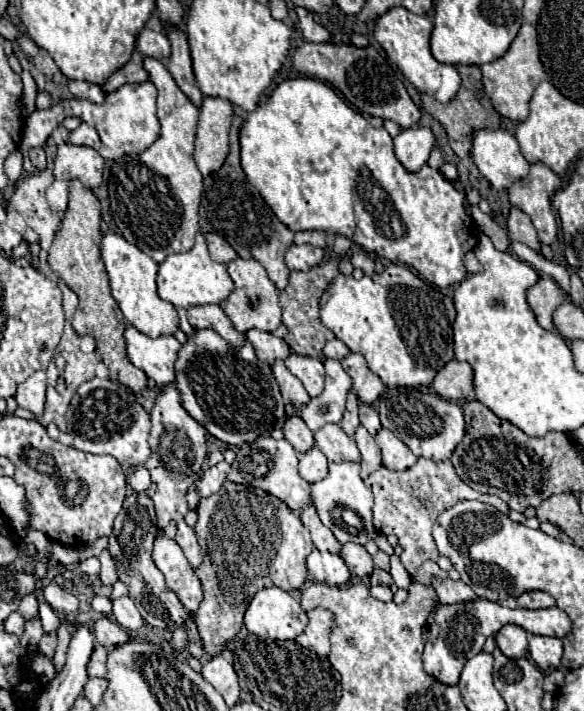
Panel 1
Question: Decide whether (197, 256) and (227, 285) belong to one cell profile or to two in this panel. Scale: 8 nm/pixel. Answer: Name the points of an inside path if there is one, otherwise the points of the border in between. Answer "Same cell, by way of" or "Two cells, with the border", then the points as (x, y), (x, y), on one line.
Same cell, by way of (219, 285)

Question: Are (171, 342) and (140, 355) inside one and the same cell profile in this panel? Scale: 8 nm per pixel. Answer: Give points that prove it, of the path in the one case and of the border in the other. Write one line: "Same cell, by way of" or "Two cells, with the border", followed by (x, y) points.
Same cell, by way of (162, 342)

